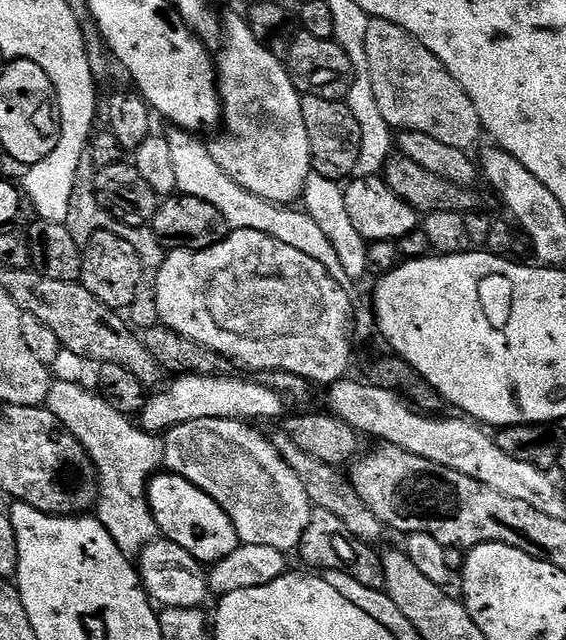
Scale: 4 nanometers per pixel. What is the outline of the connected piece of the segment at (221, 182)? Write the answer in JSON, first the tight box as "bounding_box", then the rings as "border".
{"bounding_box":[164,128,346,282],"border":[[[168,128],[164,134],[164,139],[168,141],[168,148],[171,156],[171,167],[174,170],[177,191],[180,194],[197,197],[201,201],[207,201],[209,205],[214,205],[219,213],[223,214],[225,226],[228,230],[253,231],[265,233],[271,238],[282,241],[285,245],[290,245],[293,249],[299,249],[307,253],[309,257],[324,263],[333,280],[342,282],[346,280],[346,273],[343,272],[339,261],[334,257],[334,249],[329,244],[320,244],[320,249],[311,239],[308,231],[311,231],[310,224],[304,212],[282,204],[269,203],[265,198],[251,193],[238,185],[221,164],[214,158],[212,150],[205,147],[192,132],[187,132],[181,128]]]}

